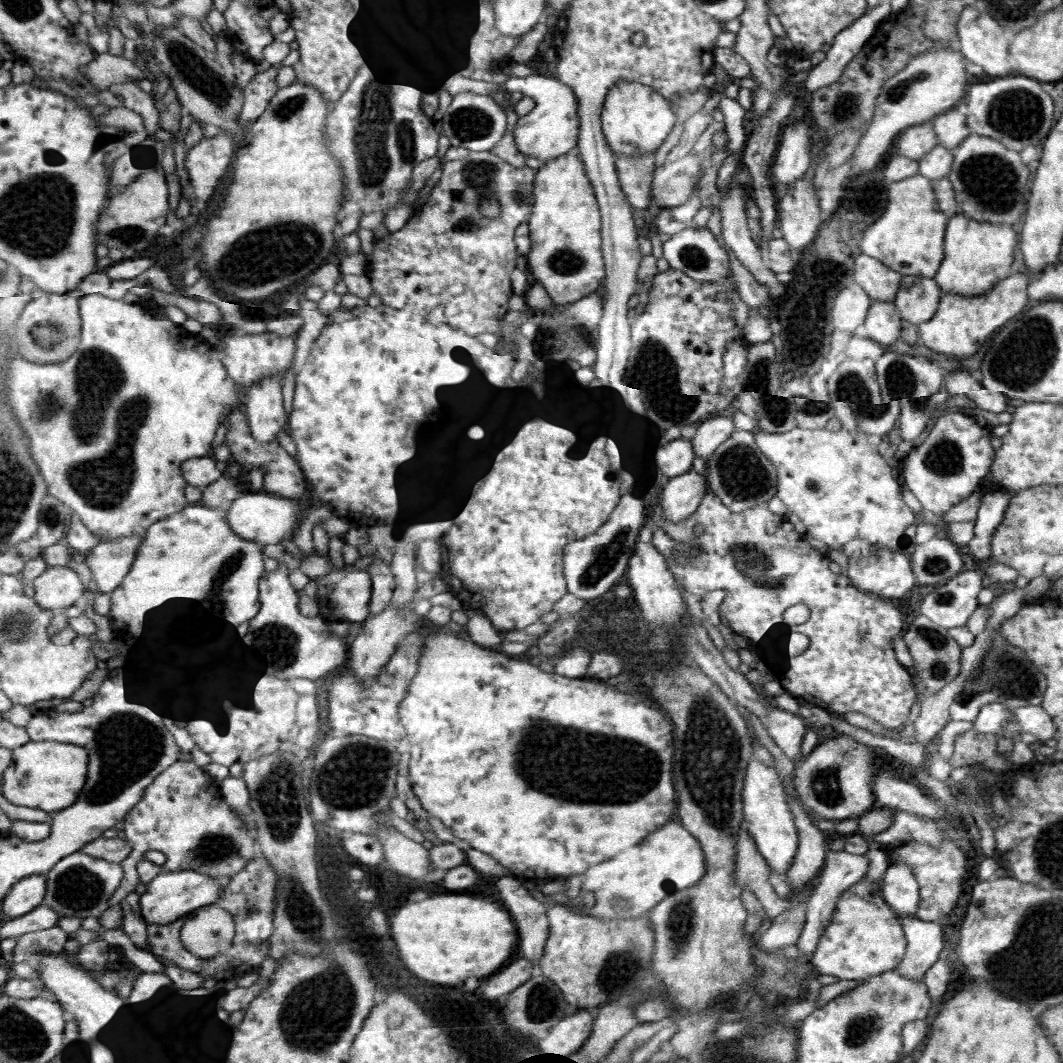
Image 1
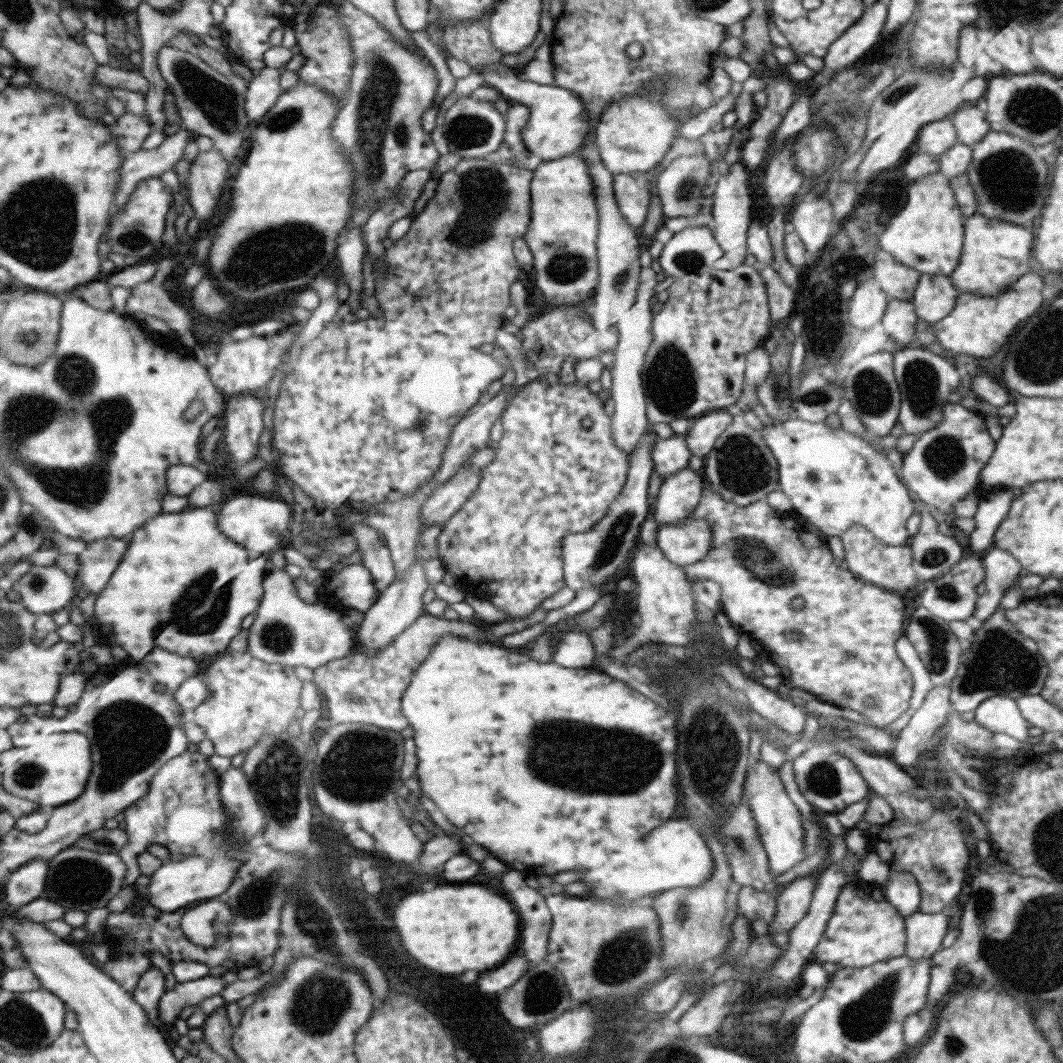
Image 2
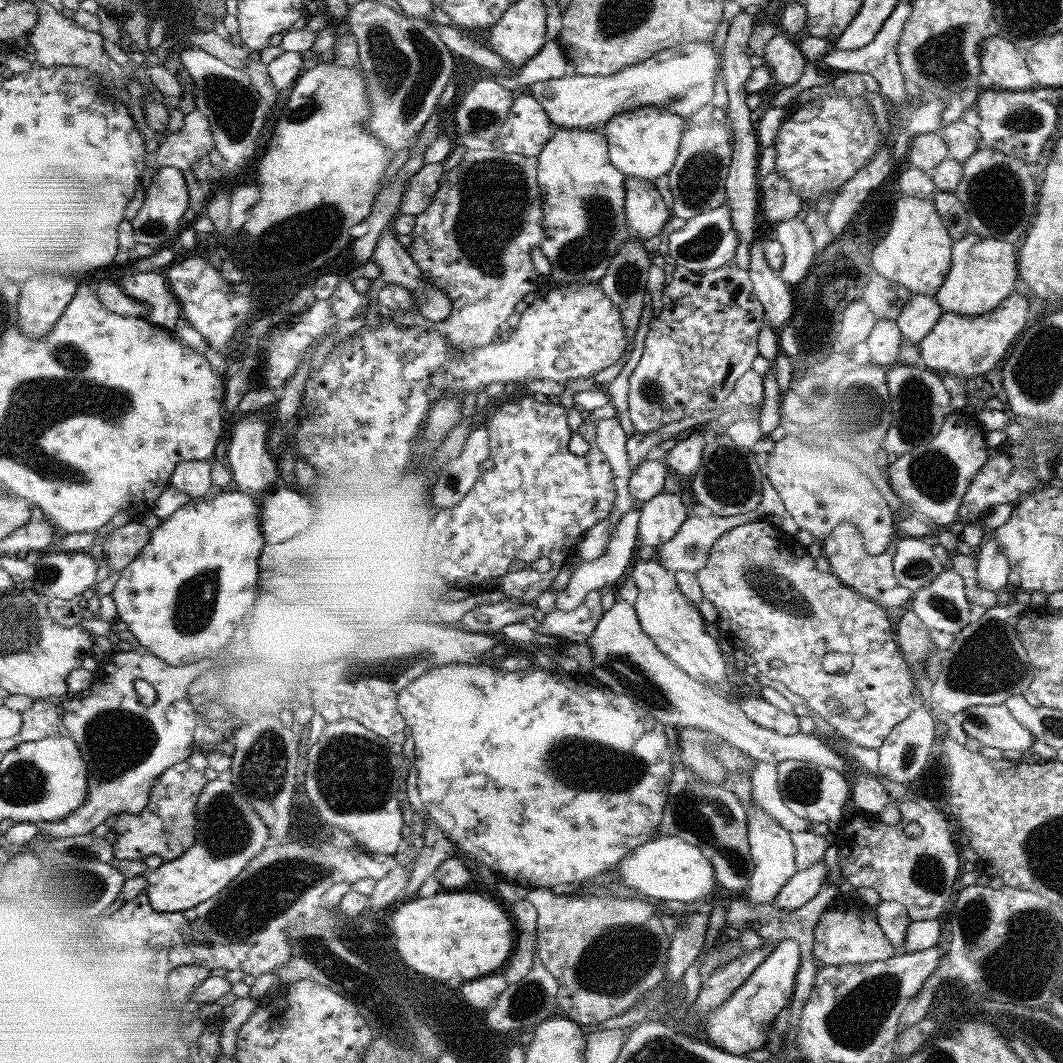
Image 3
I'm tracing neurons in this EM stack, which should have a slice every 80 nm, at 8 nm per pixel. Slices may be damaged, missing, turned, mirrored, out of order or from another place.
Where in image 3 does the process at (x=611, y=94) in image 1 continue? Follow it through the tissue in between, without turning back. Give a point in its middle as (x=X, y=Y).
(x=644, y=142)

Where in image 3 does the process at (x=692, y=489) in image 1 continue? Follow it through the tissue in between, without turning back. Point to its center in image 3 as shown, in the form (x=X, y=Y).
(x=661, y=517)

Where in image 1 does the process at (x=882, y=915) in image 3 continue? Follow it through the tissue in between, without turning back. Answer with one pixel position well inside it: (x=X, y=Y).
(x=901, y=889)

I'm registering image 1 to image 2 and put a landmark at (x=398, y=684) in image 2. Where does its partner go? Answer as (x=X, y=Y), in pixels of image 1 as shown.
(x=397, y=693)

